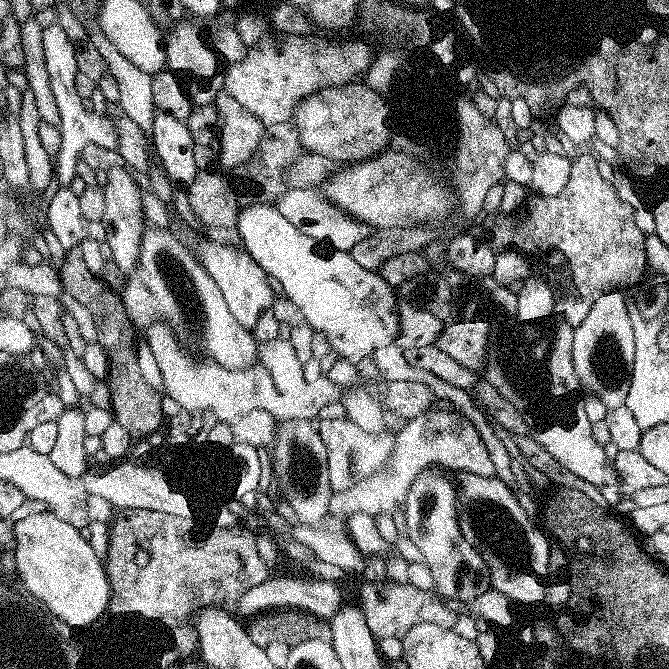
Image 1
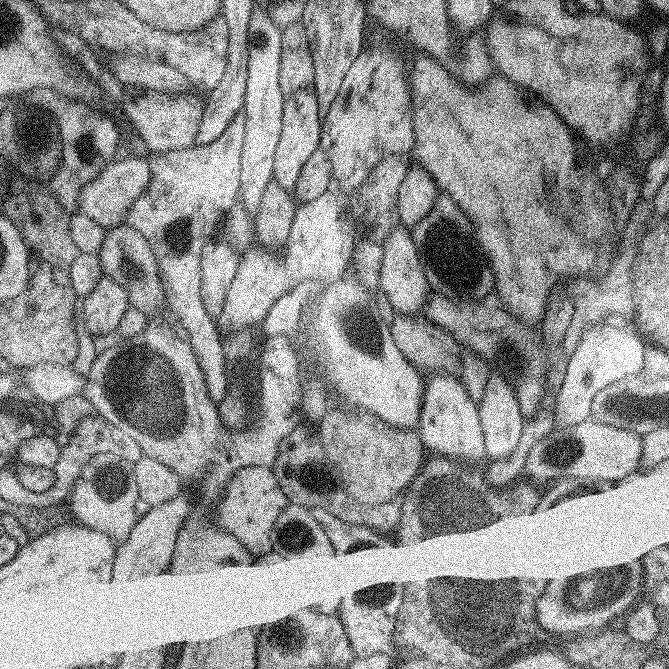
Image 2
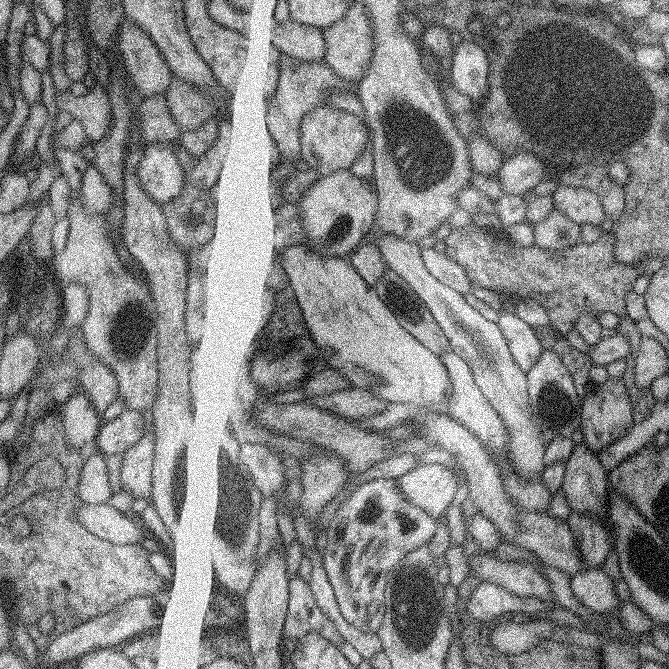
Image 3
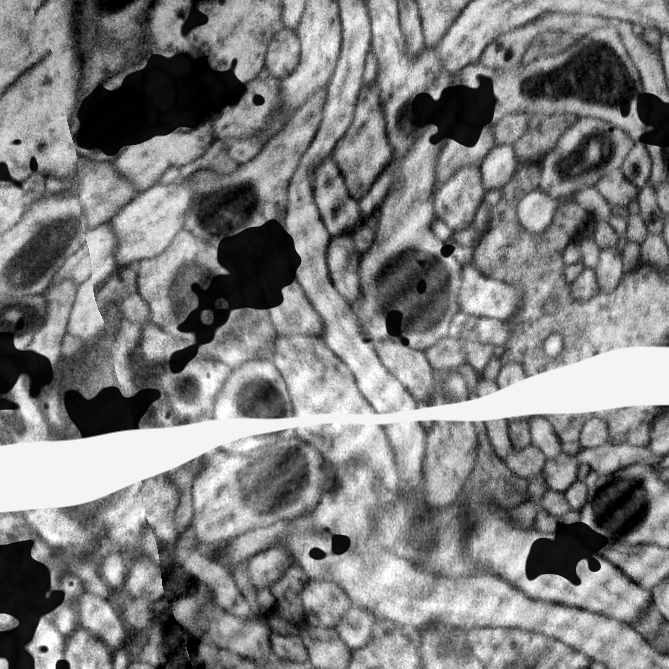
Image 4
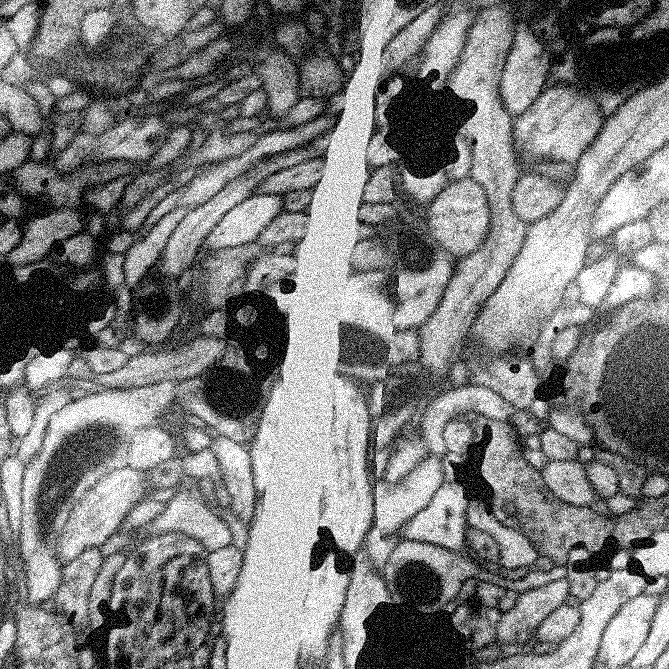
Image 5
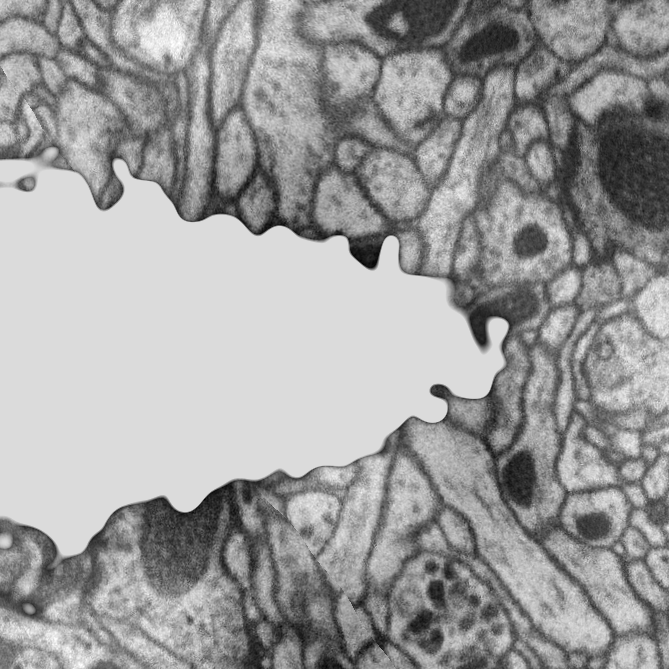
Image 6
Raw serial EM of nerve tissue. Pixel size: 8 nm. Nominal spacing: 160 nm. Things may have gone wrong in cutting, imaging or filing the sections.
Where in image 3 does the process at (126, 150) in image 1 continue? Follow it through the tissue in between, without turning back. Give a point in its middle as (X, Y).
(93, 111)

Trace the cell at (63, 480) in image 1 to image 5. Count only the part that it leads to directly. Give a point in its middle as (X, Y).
(20, 407)

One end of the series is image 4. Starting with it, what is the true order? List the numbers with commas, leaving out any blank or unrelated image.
4, 2, 6, 5, 3, 1

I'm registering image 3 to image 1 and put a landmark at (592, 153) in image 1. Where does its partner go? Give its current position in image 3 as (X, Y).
(603, 229)

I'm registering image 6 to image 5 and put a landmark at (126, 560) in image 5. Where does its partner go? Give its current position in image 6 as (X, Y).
(393, 609)

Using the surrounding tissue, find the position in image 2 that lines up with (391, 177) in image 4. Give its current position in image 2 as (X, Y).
(180, 277)

